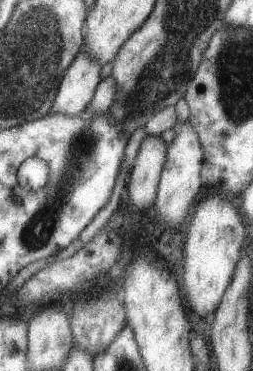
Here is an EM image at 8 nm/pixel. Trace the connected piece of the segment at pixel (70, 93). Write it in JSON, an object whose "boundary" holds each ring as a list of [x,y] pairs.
{"boundary":[[[81,47],[62,75],[50,111],[69,117],[79,115],[88,107],[101,81],[99,69],[100,66]]]}

